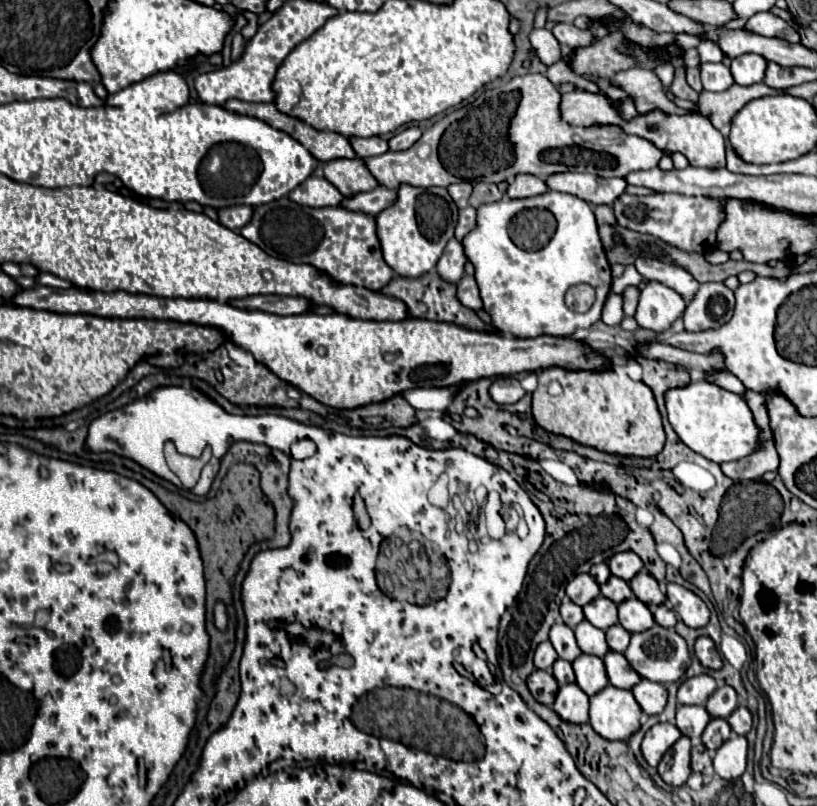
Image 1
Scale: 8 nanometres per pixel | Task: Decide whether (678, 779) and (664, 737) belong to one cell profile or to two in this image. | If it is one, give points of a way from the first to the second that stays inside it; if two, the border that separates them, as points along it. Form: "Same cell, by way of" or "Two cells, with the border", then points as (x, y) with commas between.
Two cells, with the border (657, 768), (658, 764), (660, 763), (660, 760), (662, 760), (662, 756), (664, 756), (664, 754), (668, 751), (668, 748), (671, 748), (683, 735)

